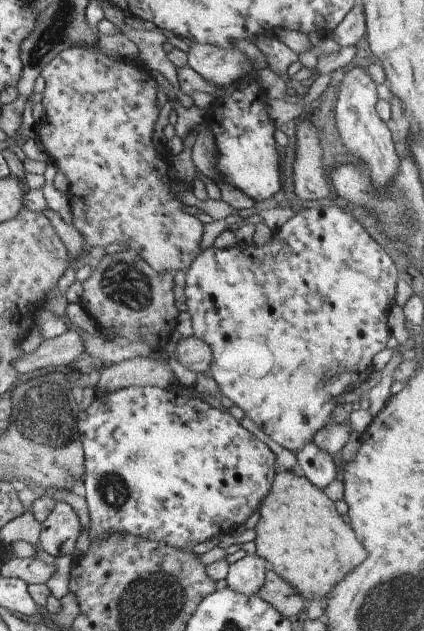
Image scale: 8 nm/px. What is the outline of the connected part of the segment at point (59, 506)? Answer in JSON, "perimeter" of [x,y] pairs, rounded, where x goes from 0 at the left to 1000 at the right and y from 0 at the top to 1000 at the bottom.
{"perimeter":[[[132,794],[111,821],[94,827],[94,867],[127,883],[172,873],[186,843],[186,823],[172,805],[151,794]]]}

